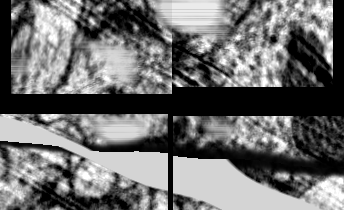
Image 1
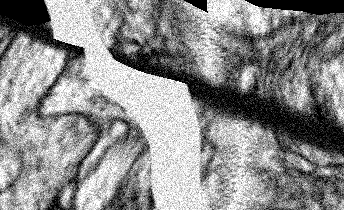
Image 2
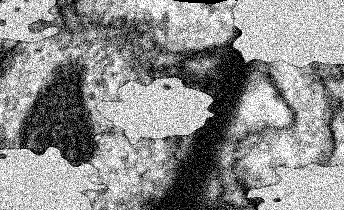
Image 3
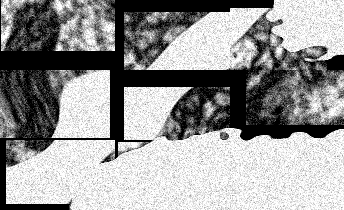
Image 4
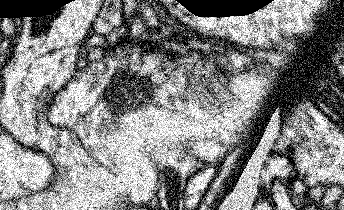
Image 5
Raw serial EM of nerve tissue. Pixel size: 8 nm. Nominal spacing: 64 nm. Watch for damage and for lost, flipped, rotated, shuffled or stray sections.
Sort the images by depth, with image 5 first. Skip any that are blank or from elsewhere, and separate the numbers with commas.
5, 2, 1, 3, 4

